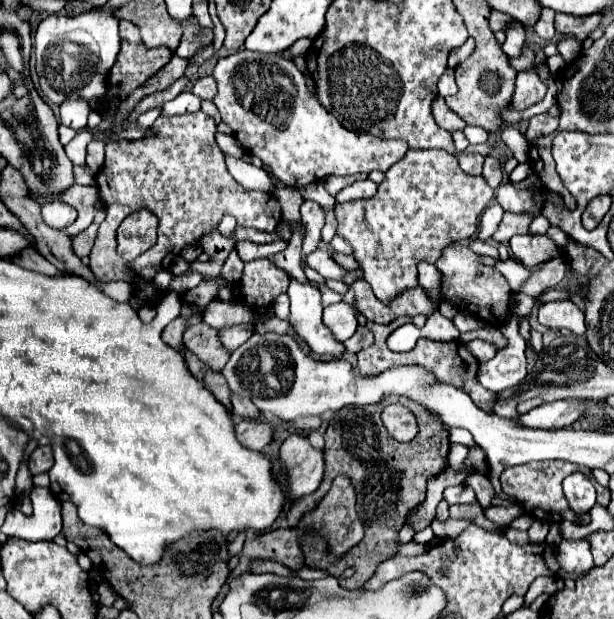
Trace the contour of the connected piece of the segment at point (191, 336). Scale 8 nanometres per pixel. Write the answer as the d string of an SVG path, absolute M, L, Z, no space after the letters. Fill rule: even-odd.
M202 323L186 329L184 345L214 371L222 371L224 363L228 363L230 359L230 353L224 351L220 347L220 341L216 339L216 329L210 329L208 325L202 325Z

